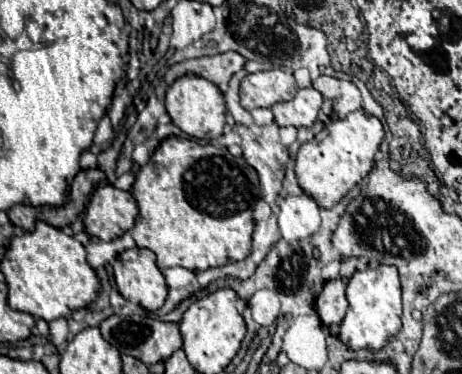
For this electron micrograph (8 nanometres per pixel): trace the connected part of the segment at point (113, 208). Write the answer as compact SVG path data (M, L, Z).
M104 185L92 193L84 215L84 231L100 241L114 241L134 227L136 215L138 207L132 193Z

